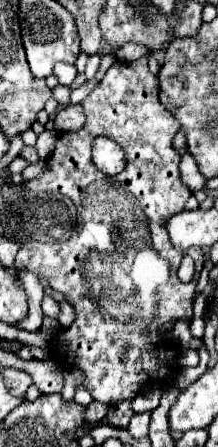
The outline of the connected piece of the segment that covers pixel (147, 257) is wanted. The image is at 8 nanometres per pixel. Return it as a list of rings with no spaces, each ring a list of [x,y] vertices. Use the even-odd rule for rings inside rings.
[[[144,57],[132,63],[114,63],[96,85],[96,89],[84,99],[86,125],[74,133],[60,133],[42,175],[25,184],[34,192],[59,191],[70,197],[78,209],[78,225],[68,241],[26,243],[16,255],[16,267],[26,267],[42,275],[48,285],[54,291],[62,293],[64,299],[74,307],[76,319],[68,329],[56,335],[54,351],[68,367],[76,367],[82,371],[84,387],[96,401],[106,405],[134,399],[146,383],[154,381],[156,377],[168,379],[174,371],[178,371],[180,365],[176,347],[172,347],[162,337],[156,339],[156,333],[172,321],[192,321],[196,283],[202,271],[202,251],[186,251],[196,261],[196,275],[190,285],[180,283],[176,271],[184,253],[176,251],[172,243],[168,243],[168,233],[164,231],[164,221],[186,207],[192,191],[180,179],[180,155],[174,149],[174,135],[180,129],[180,123],[170,111],[166,111],[158,95],[158,77],[150,73],[148,61]],[[98,135],[108,135],[108,139],[112,139],[122,147],[122,151],[126,151],[124,169],[128,171],[106,175],[94,165],[92,145]]]

